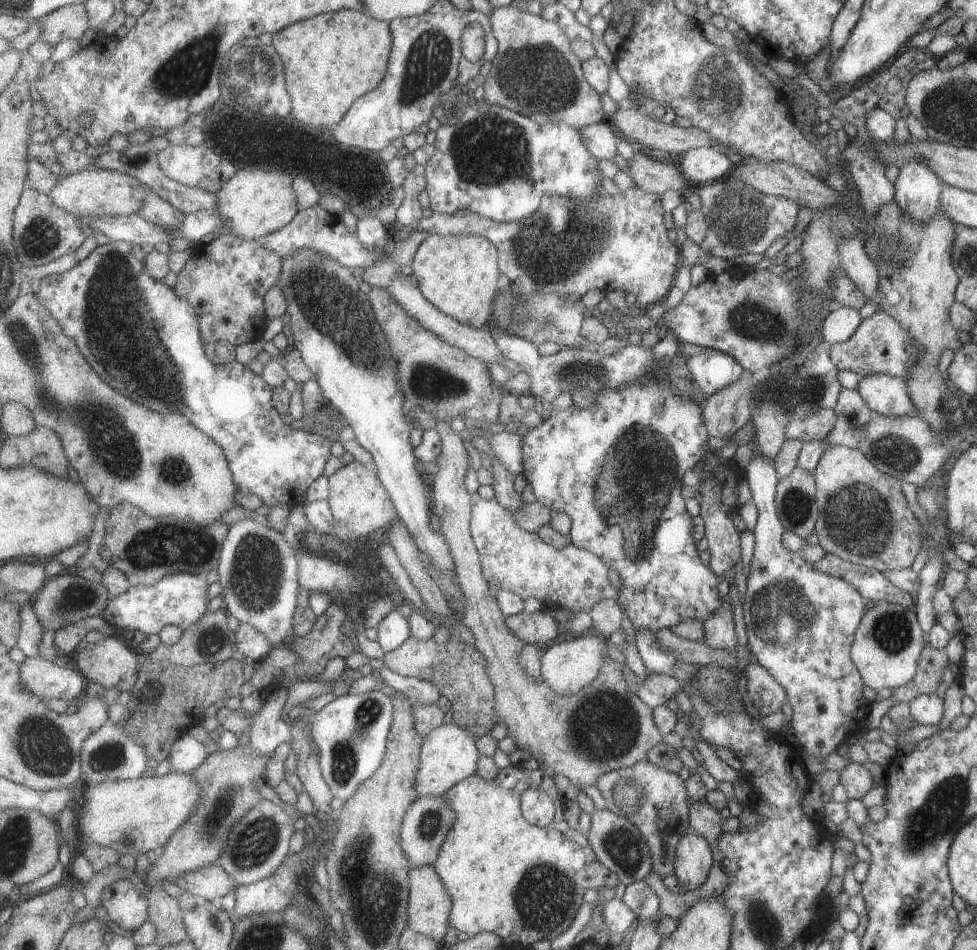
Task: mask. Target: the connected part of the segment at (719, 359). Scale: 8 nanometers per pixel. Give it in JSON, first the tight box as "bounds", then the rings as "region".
{"bounds":[678,343,744,397],"region":[[[680,343],[678,354],[685,360],[691,380],[706,397],[727,384],[733,384],[744,372],[731,356],[715,349]]]}

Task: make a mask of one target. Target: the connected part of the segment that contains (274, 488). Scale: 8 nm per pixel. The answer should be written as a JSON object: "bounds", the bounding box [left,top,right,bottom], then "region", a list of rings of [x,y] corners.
{"bounds":[38,241,333,508],"region":[[[111,241],[105,245],[98,246],[95,252],[89,255],[89,258],[82,260],[73,268],[65,271],[64,273],[54,274],[50,276],[44,276],[41,279],[40,289],[38,290],[38,296],[44,301],[45,306],[51,310],[53,316],[61,322],[65,332],[69,336],[76,340],[77,344],[81,346],[81,352],[85,352],[85,358],[89,360],[89,364],[93,364],[93,368],[97,372],[103,372],[103,380],[107,384],[113,384],[115,388],[120,389],[121,392],[125,392],[125,396],[137,400],[139,404],[145,404],[149,410],[153,412],[159,412],[159,414],[165,414],[169,416],[171,412],[181,412],[186,414],[193,421],[193,426],[200,428],[205,434],[213,437],[225,450],[228,456],[230,467],[232,468],[234,479],[236,480],[238,489],[242,493],[242,496],[246,494],[254,494],[261,498],[263,504],[270,508],[279,506],[279,504],[285,504],[285,506],[291,506],[294,508],[299,505],[306,505],[305,496],[307,494],[307,488],[323,476],[323,470],[331,458],[331,448],[333,448],[333,441],[329,437],[312,433],[311,431],[303,431],[302,429],[292,428],[291,425],[285,424],[281,413],[277,410],[274,403],[274,386],[271,386],[263,375],[257,375],[248,365],[241,364],[237,361],[226,364],[216,365],[206,352],[206,344],[204,337],[201,336],[200,316],[197,316],[196,308],[193,308],[192,304],[189,304],[188,300],[183,300],[180,296],[177,296],[174,288],[169,288],[165,282],[160,280],[153,280],[152,276],[149,276],[148,268],[145,268],[148,260],[148,254],[145,254],[145,250],[140,245],[127,242],[127,241]]]}

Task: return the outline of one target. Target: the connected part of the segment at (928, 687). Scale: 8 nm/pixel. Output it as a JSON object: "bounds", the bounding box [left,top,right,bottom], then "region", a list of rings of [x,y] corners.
{"bounds":[891,646,947,704],"region":[[[924,646],[919,658],[917,658],[915,676],[907,684],[892,690],[891,701],[893,704],[908,703],[917,695],[934,693],[937,684],[941,681],[943,668],[947,664],[944,650],[935,650],[929,646]]]}

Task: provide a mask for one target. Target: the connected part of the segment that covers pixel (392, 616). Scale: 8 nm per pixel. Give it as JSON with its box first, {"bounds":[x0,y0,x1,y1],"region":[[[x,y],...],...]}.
{"bounds":[377,609,412,653],"region":[[[394,609],[377,625],[377,641],[385,653],[395,652],[412,635],[408,617]]]}

